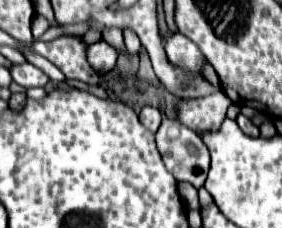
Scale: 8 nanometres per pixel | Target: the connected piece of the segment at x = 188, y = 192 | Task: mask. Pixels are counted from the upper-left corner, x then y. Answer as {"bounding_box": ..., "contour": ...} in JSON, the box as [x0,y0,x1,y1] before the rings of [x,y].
{"bounding_box":[178,184,200,210],"contour":[[[178,184],[178,190],[180,190],[180,196],[188,208],[194,208],[194,210],[200,208],[198,206],[198,190],[192,184]]]}

